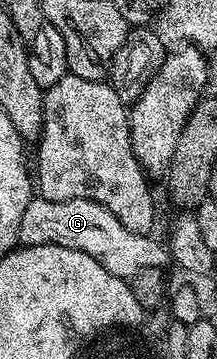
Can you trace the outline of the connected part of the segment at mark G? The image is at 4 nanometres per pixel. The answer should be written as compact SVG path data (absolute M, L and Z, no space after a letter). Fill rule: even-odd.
M42 197L32 198L30 205L25 209L25 217L21 217L21 229L19 230L19 243L25 247L33 245L61 245L65 249L77 249L81 253L89 253L109 273L130 281L133 273L140 269L153 269L154 267L166 268L169 263L169 252L162 242L158 243L147 233L133 233L109 213L101 205L97 205L88 199L70 199L69 201L49 201Z

